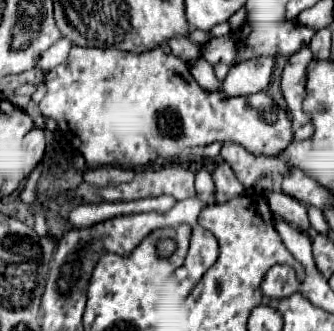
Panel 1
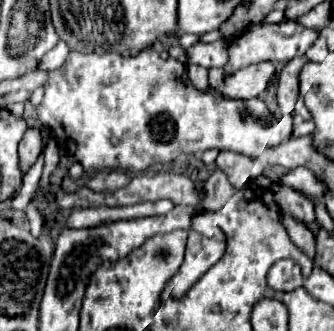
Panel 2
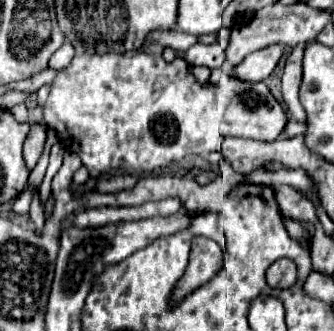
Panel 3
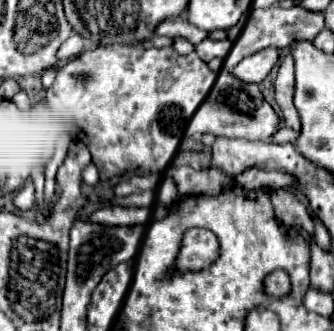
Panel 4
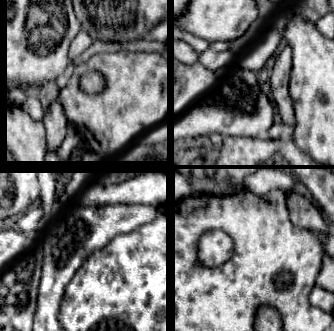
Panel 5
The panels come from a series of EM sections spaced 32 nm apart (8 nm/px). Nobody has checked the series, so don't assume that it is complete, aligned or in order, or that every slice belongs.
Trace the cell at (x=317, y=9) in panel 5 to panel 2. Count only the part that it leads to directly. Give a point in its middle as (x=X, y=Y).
(x=264, y=42)

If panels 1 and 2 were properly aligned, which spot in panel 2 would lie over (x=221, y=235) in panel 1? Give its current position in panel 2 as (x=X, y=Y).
(x=225, y=229)

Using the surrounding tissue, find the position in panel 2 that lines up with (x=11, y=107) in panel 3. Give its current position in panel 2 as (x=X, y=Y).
(x=8, y=105)

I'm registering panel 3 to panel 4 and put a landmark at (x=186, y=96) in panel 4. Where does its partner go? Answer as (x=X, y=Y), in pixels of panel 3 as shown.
(x=176, y=105)

